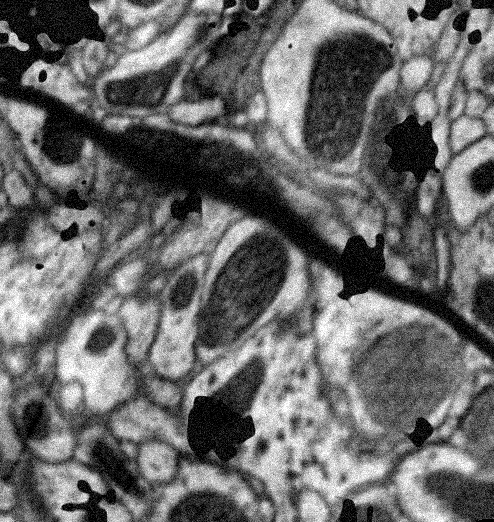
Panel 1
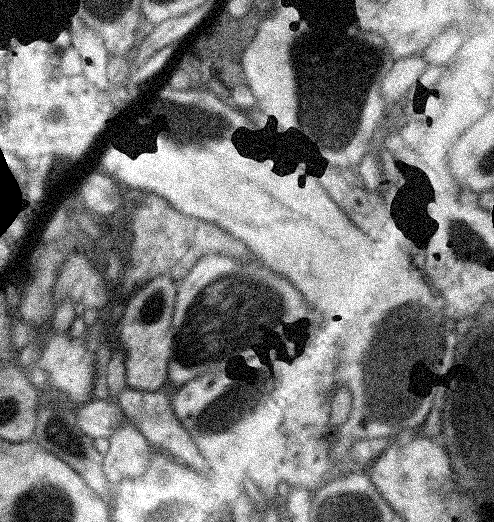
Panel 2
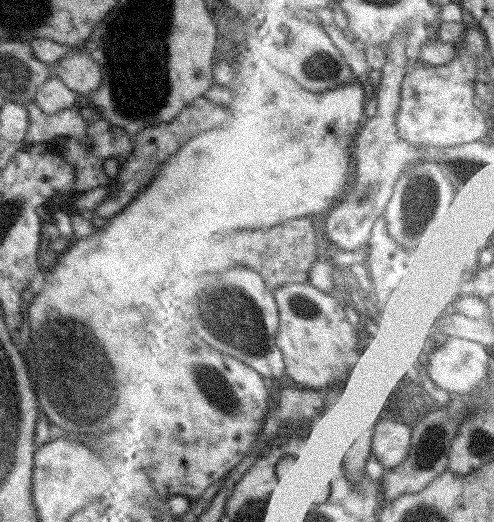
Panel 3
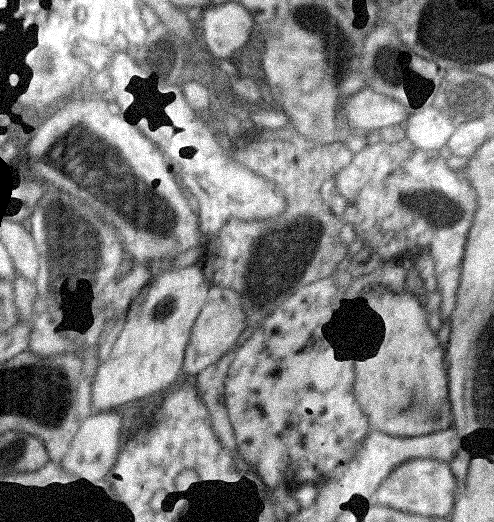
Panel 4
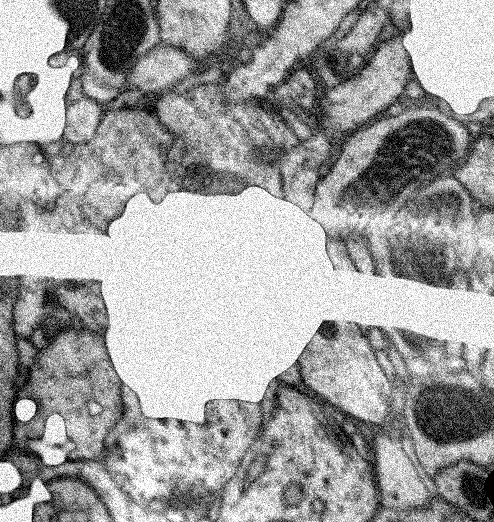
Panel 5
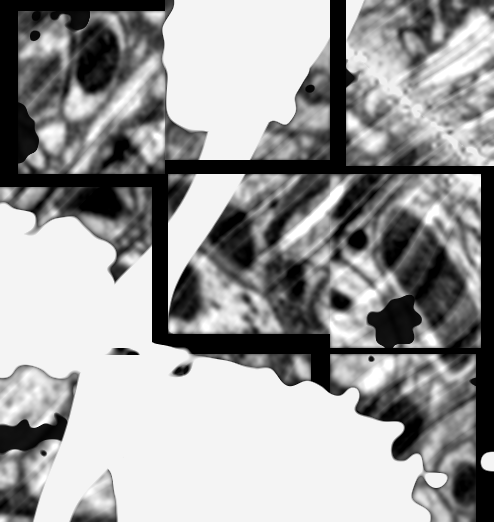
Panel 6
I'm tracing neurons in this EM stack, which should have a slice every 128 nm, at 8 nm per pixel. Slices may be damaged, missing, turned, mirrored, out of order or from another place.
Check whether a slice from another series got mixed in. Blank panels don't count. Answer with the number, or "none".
none

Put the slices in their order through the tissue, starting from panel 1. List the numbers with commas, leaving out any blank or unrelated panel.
1, 2, 3, 4, 5, 6

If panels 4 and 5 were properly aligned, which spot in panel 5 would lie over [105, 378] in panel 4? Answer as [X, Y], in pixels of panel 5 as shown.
[380, 394]

